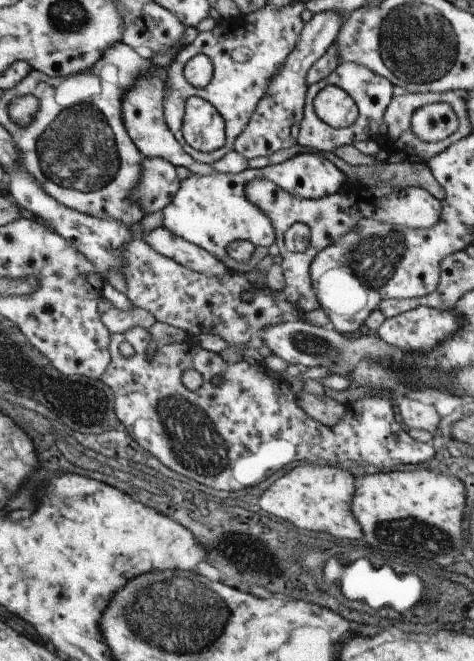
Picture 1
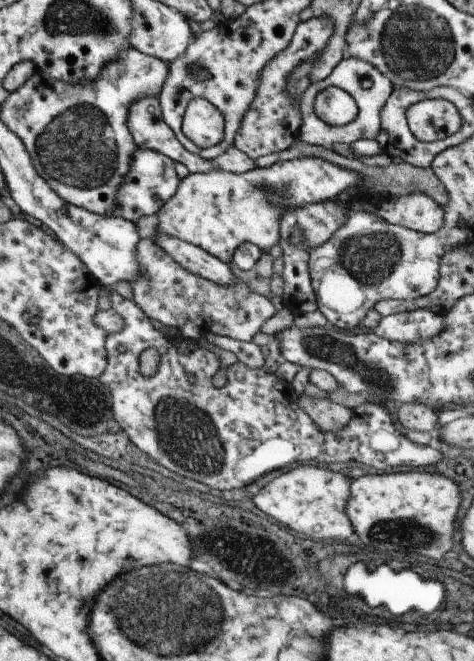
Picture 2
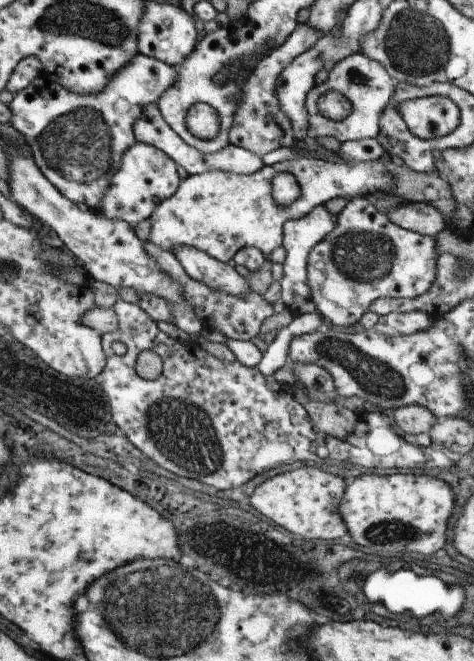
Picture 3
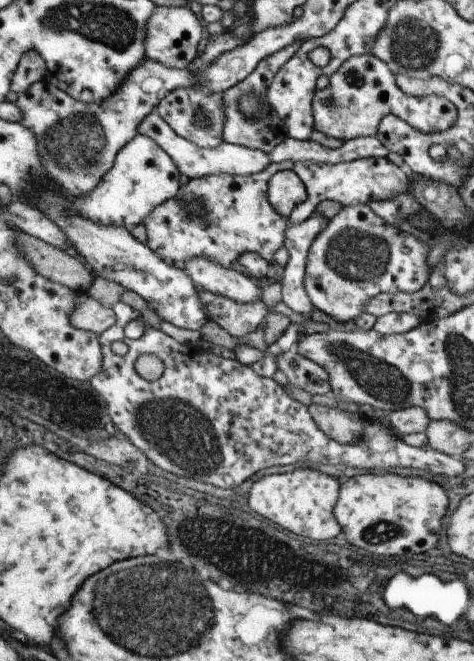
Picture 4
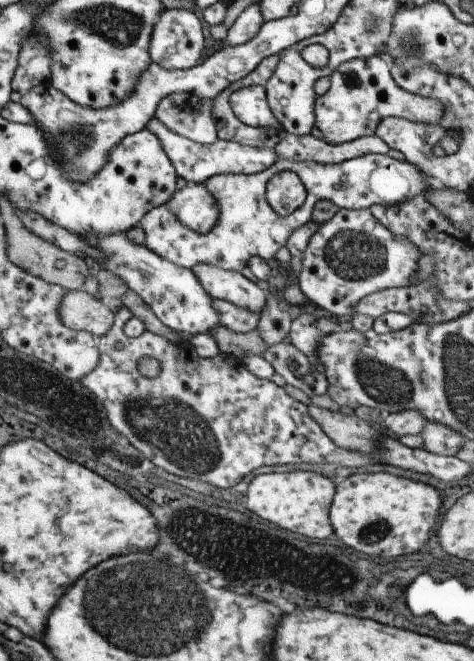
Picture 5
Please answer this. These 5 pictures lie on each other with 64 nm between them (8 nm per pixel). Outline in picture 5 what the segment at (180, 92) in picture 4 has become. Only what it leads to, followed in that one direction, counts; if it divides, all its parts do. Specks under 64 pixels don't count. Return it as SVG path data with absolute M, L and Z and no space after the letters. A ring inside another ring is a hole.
M169 94L165 96L153 116L177 138L193 140L209 146L217 138L215 120L211 116L211 100L197 100L193 94Z

